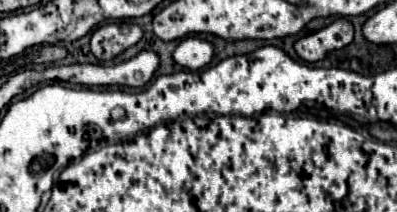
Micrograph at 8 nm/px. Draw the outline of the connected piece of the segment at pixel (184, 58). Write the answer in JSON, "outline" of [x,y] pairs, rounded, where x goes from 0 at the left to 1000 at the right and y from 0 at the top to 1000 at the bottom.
{"outline":[[[481,170],[481,179],[461,179],[446,208],[436,274],[451,311],[466,311],[476,330],[501,330],[531,292],[537,255],[542,255],[542,217],[531,198]]]}

